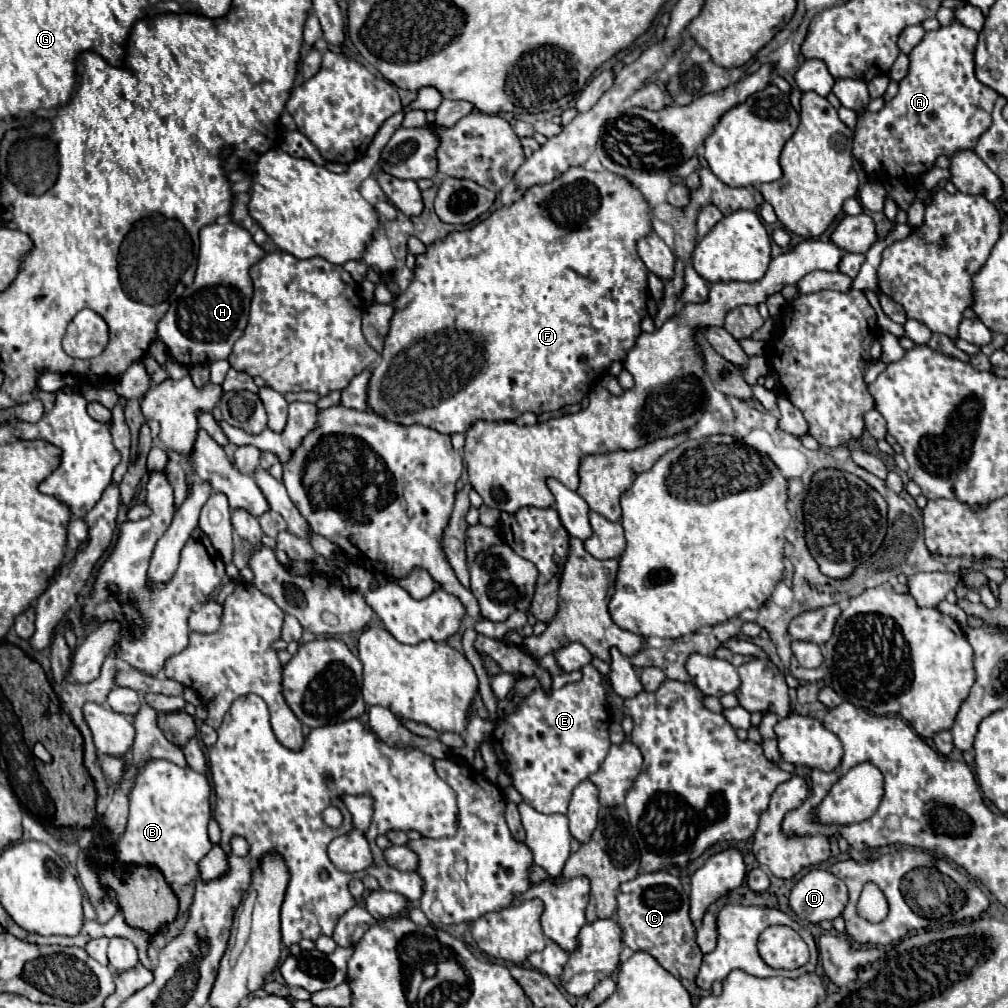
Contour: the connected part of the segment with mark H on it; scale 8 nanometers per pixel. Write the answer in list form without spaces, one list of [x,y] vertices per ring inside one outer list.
[[[214,222],[200,230],[196,278],[158,322],[158,338],[168,346],[168,352],[176,362],[188,366],[216,362],[230,356],[234,342],[242,336],[248,322],[252,300],[252,280],[248,270],[262,256],[264,250],[252,240],[250,232],[234,222]]]

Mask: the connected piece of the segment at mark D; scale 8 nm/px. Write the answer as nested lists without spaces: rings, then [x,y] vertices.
[[[812,868],[804,874],[790,892],[792,910],[810,922],[834,920],[842,914],[848,902],[846,884],[832,872],[822,868]]]

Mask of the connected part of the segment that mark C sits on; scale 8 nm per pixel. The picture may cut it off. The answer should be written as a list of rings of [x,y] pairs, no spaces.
[[[668,872],[638,874],[634,880],[624,882],[618,890],[618,926],[622,928],[622,944],[630,950],[650,952],[656,962],[672,976],[696,980],[702,966],[702,952],[696,944],[696,928],[690,920],[690,898],[682,890],[680,880]]]

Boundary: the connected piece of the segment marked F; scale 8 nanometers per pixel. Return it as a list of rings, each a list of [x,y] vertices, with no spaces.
[[[570,168],[550,184],[536,184],[522,192],[522,196],[510,206],[494,210],[486,220],[460,232],[450,232],[444,240],[436,240],[426,246],[424,254],[416,256],[414,278],[410,286],[394,300],[394,316],[384,340],[380,362],[372,370],[368,382],[368,408],[388,422],[402,426],[422,424],[442,434],[466,432],[476,420],[516,420],[526,410],[554,412],[566,404],[582,400],[584,392],[592,386],[602,372],[610,368],[614,360],[624,362],[628,350],[640,336],[640,322],[646,316],[646,288],[648,268],[636,252],[636,242],[650,234],[650,206],[642,192],[626,178],[612,172],[588,172],[584,168]]]

